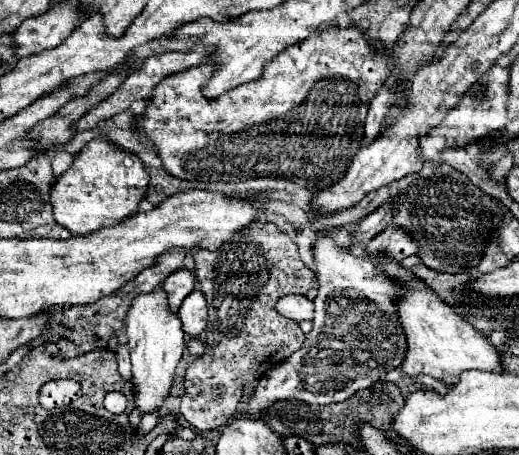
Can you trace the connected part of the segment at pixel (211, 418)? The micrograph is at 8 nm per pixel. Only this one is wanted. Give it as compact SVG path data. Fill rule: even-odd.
M250 222L218 252L198 248L194 262L200 290L208 302L206 352L186 370L186 394L180 414L190 426L204 432L230 422L244 384L254 380L252 374L258 368L266 370L286 360L304 344L306 336L298 322L280 316L274 306L284 294L308 292L318 288L318 282L314 272L300 260L298 246L274 222Z

